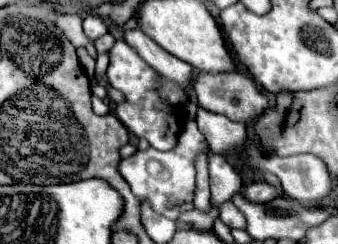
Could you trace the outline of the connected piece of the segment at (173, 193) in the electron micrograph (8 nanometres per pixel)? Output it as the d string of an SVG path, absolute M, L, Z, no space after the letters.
M186 123L182 133L180 133L180 143L170 149L170 151L156 151L152 147L148 147L146 151L136 151L132 157L122 159L118 165L120 175L126 179L126 183L130 185L132 193L136 195L136 199L140 203L148 201L152 205L152 209L172 221L178 219L180 211L192 209L192 197L194 197L194 157L196 153L204 151L206 147L206 139L204 135L200 135L196 123Z

